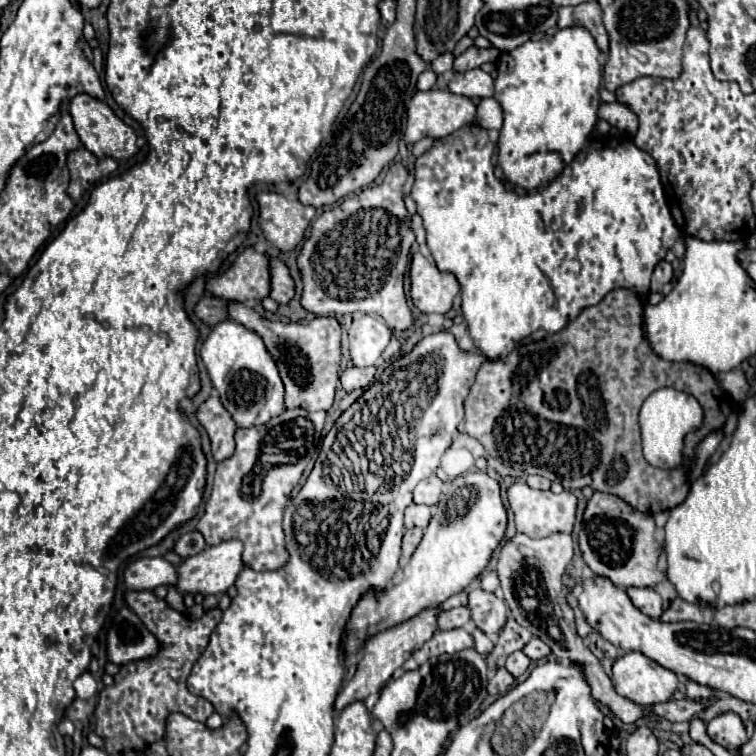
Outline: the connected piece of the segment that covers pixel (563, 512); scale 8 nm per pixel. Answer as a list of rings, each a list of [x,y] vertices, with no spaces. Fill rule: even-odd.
[[[513,484],[507,490],[509,496],[509,506],[515,514],[515,524],[517,532],[523,532],[531,538],[545,538],[555,532],[571,532],[575,524],[575,514],[577,514],[577,498],[573,492],[563,490],[561,494],[553,494],[551,490],[533,490],[527,484]]]

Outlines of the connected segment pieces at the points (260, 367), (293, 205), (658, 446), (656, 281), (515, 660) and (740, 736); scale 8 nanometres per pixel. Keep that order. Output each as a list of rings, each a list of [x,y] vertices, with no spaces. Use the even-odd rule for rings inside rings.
[[[225,320],[213,328],[209,338],[201,346],[201,360],[211,376],[213,386],[217,388],[223,406],[233,416],[237,426],[251,428],[261,408],[265,406],[265,388],[271,382],[277,382],[279,388],[279,368],[273,356],[267,352],[261,336],[243,328],[243,324]],[[273,372],[273,374],[269,374]]]
[[[259,192],[259,226],[269,242],[281,252],[291,252],[305,238],[305,230],[315,218],[313,206],[303,206],[299,200],[289,200],[275,192]]]
[[[675,388],[655,390],[643,404],[639,414],[641,438],[643,438],[643,456],[649,464],[657,468],[677,468],[683,462],[683,438],[697,430],[703,422],[701,404],[687,392],[679,392]]]
[[[661,260],[653,272],[653,278],[651,278],[651,292],[661,292],[663,286],[671,280],[671,276],[673,276],[671,264],[667,260]]]
[[[513,652],[513,654],[507,658],[505,668],[507,668],[507,672],[509,672],[513,678],[519,678],[521,674],[527,672],[529,664],[531,664],[531,660],[529,660],[523,652]]]
[[[721,714],[707,724],[707,736],[729,752],[737,752],[749,738],[737,714]]]

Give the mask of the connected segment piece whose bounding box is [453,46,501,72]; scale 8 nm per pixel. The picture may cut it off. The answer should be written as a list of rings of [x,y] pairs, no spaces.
[[[471,46],[467,52],[463,52],[461,56],[457,56],[455,58],[455,70],[457,72],[465,72],[465,70],[473,70],[473,68],[479,68],[479,66],[483,66],[485,62],[495,62],[497,60],[497,56],[499,56],[501,52],[497,50],[497,48],[475,48],[475,46]]]

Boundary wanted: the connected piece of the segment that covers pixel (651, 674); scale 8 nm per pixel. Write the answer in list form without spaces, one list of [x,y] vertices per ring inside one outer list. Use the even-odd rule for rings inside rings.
[[[627,652],[613,664],[613,684],[617,694],[631,702],[653,706],[671,700],[677,688],[677,674],[641,652]]]

